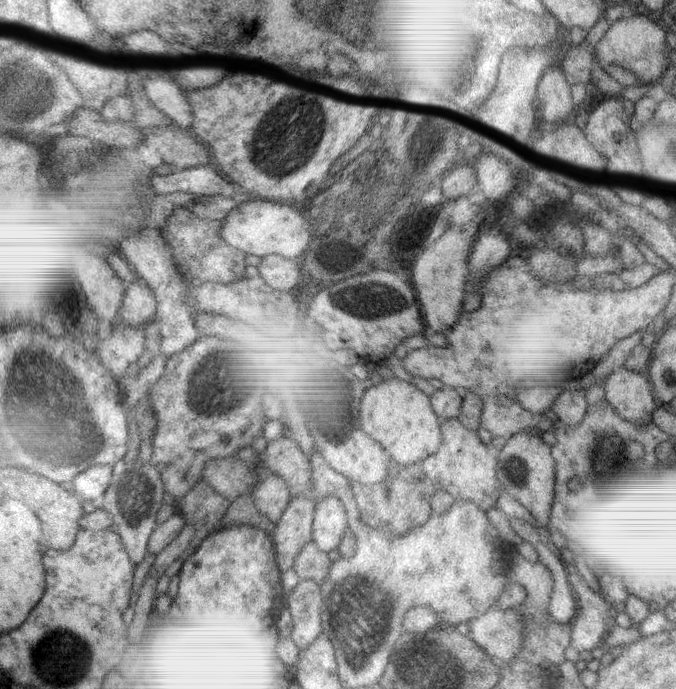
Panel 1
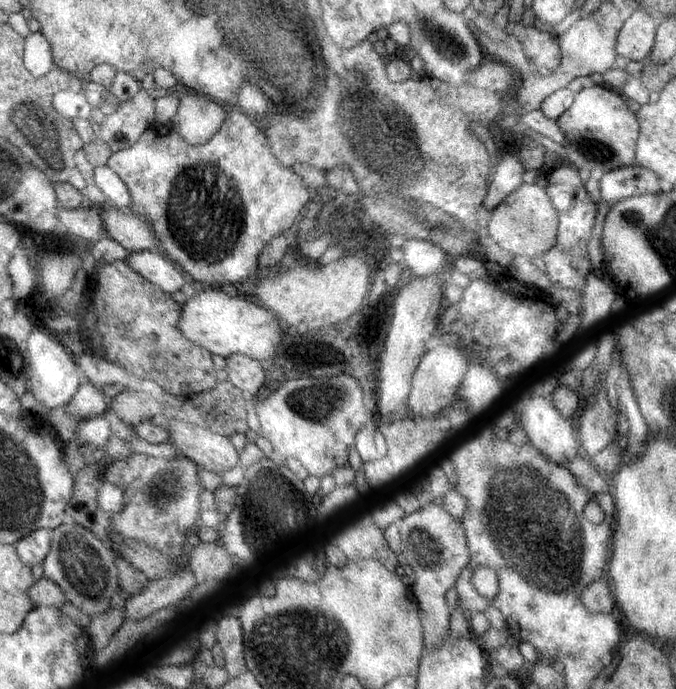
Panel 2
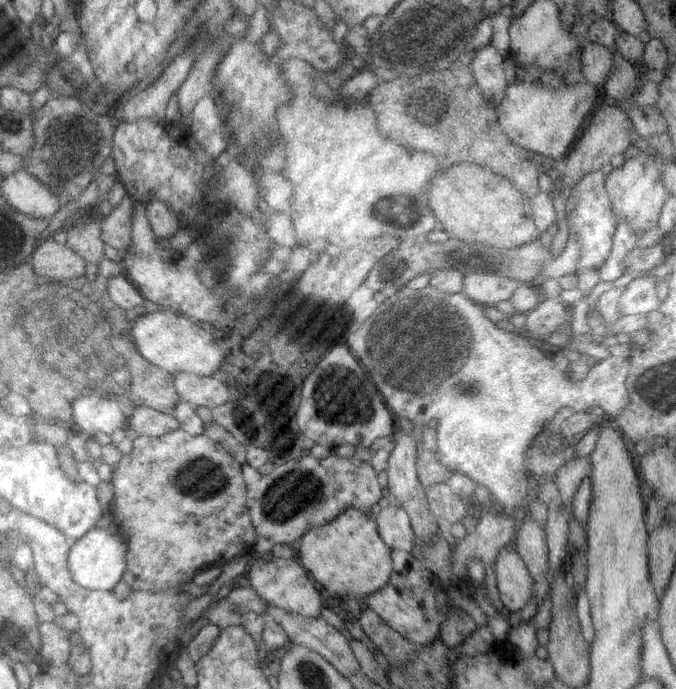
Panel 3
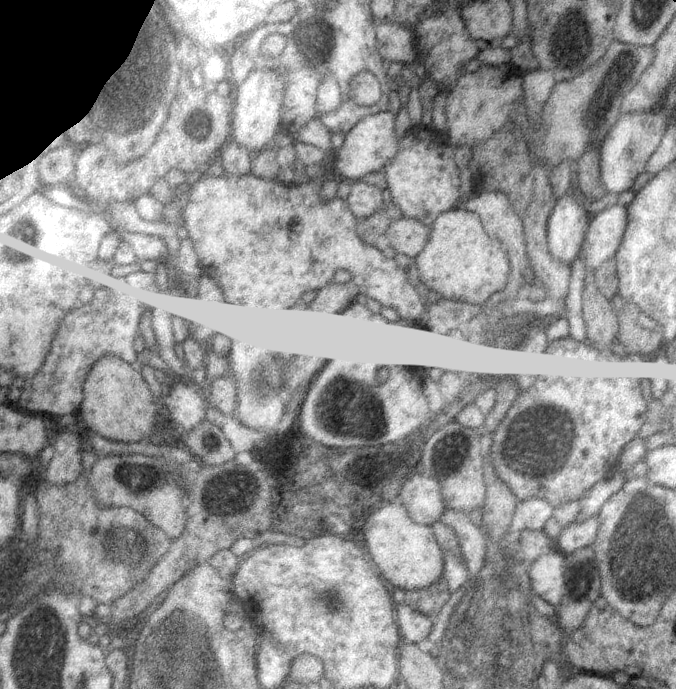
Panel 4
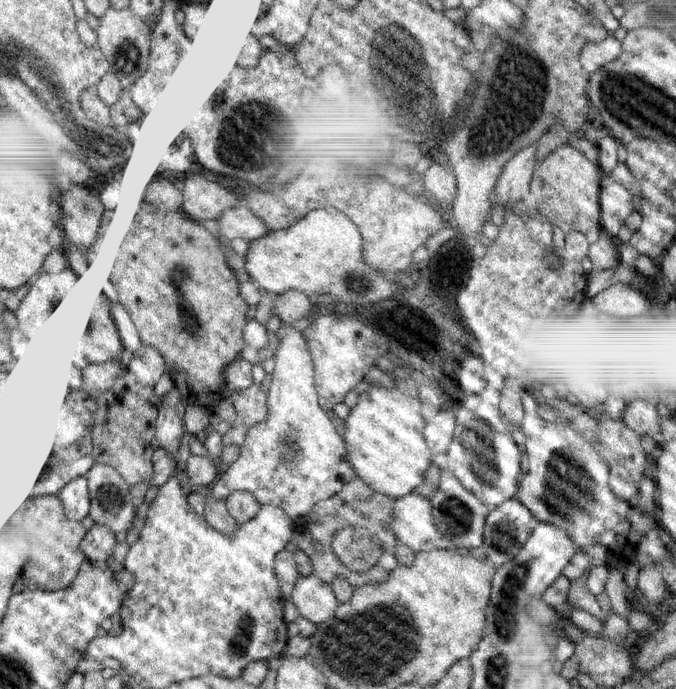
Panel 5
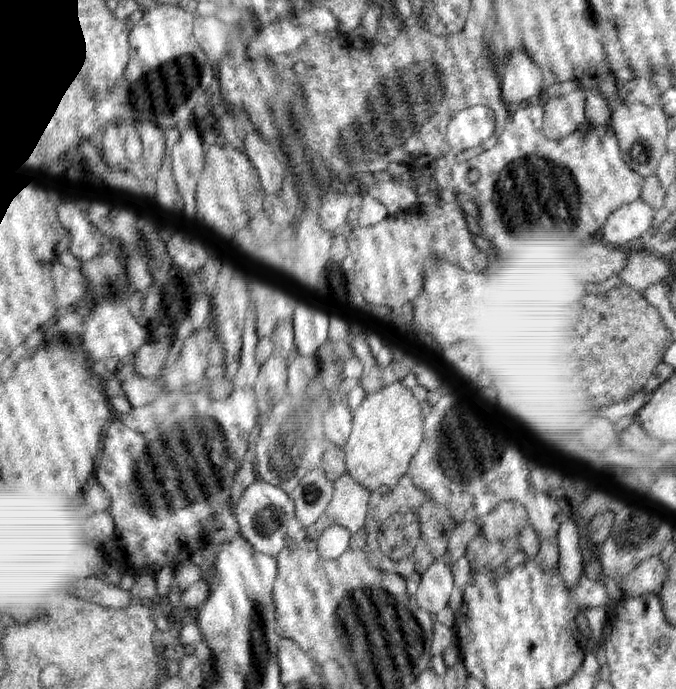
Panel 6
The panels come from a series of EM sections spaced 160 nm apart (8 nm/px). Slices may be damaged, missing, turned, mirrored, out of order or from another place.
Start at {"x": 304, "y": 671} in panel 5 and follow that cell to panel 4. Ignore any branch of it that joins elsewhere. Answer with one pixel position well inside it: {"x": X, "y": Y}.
{"x": 648, "y": 89}

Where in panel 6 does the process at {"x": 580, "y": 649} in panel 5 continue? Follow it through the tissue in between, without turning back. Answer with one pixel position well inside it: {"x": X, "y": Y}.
{"x": 104, "y": 653}

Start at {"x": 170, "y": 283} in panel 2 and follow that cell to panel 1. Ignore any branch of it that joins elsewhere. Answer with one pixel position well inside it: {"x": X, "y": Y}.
{"x": 204, "y": 181}

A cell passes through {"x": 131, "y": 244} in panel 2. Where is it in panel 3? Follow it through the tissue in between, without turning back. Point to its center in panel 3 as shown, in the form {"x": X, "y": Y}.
{"x": 56, "y": 261}

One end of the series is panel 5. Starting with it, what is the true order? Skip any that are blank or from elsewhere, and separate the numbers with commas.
5, 6, 2, 1, 4, 3

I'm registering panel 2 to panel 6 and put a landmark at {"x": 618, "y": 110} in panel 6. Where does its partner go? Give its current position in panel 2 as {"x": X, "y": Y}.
{"x": 139, "y": 98}

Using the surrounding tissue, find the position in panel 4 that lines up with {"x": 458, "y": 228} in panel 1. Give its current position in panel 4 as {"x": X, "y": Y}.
{"x": 241, "y": 418}

